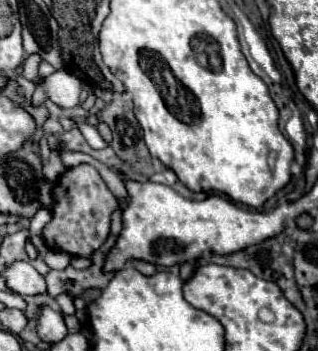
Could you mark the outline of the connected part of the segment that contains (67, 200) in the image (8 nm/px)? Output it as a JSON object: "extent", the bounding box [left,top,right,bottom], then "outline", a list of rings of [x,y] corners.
{"extent":[41,163,121,257],"outline":[[[83,163],[66,169],[55,181],[53,199],[53,219],[41,231],[45,245],[53,251],[69,253],[71,257],[91,257],[109,237],[111,213],[121,209],[115,195],[109,191],[98,171]]]}

